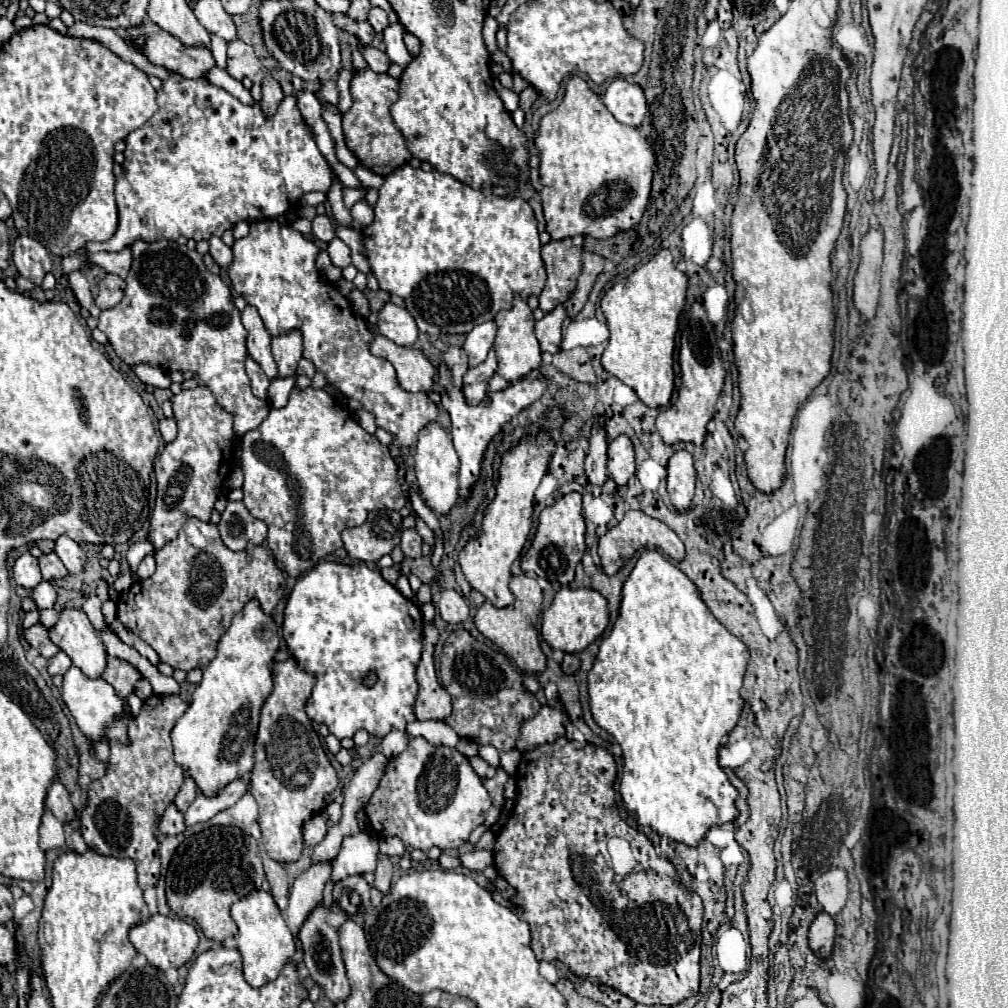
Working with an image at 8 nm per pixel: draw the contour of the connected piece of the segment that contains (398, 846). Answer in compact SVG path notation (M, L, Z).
M382 838L380 840L380 852L386 856L402 856L406 852L400 838Z

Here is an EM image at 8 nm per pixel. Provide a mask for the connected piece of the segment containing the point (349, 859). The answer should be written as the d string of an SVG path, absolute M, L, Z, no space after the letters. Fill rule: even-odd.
M360 832L354 836L346 836L342 840L340 852L332 862L332 880L338 882L346 876L366 874L376 870L378 856L378 838L370 832Z

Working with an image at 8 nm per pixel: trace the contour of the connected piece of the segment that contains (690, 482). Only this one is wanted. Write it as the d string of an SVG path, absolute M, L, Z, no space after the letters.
M686 450L674 452L674 456L668 460L668 494L672 506L680 512L690 506L690 500L694 496L694 482L696 470L692 454Z

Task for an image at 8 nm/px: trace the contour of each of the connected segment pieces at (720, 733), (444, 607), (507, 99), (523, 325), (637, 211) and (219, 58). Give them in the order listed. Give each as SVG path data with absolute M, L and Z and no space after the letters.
M644 550L636 562L636 566L632 568L630 576L626 578L624 586L622 586L622 602L620 602L620 614L610 630L610 634L602 640L600 644L600 652L594 660L594 666L588 674L588 696L590 696L590 710L592 716L596 720L596 724L600 728L604 728L608 734L614 736L614 740L620 744L622 754L624 754L624 772L620 778L620 794L622 794L622 802L624 808L630 816L634 816L638 820L638 824L650 826L654 828L660 836L672 838L676 842L684 842L688 846L696 846L704 834L708 832L710 826L716 824L724 824L724 822L732 822L736 818L736 790L734 786L728 782L724 770L718 766L718 748L720 748L720 740L736 726L740 710L744 700L740 698L740 688L742 688L742 678L746 672L746 664L748 664L748 650L746 646L732 636L714 616L712 612L704 606L704 602L698 596L696 586L686 578L684 572L678 570L676 564L668 562L658 550Z
M456 590L442 592L442 598L438 602L438 612L440 612L442 620L446 620L448 624L460 624L468 618L468 606L466 606L462 594L458 594Z
M494 80L494 88L496 88L500 100L504 102L504 108L506 108L508 112L514 112L514 110L518 108L518 94L512 92L512 90L508 90L508 88L502 88L498 80Z
M514 294L512 308L510 310L500 310L496 314L494 322L498 324L496 342L494 342L494 350L496 350L496 356L498 356L498 374L502 378L506 378L508 382L516 382L518 378L530 374L532 370L536 370L540 366L540 352L542 350L540 350L538 340L534 336L532 310L518 294Z
M572 76L566 84L564 98L558 108L542 116L534 146L540 158L540 202L544 206L546 230L552 240L574 238L578 234L592 238L610 238L622 230L636 226L646 210L650 198L652 170L654 170L654 152L644 136L634 126L618 122L602 98L590 90L586 80Z
M211 34L211 52L216 65L222 69L226 69L228 43L215 34Z

